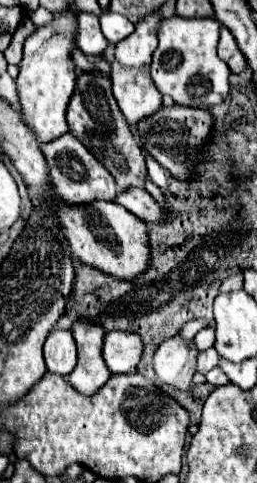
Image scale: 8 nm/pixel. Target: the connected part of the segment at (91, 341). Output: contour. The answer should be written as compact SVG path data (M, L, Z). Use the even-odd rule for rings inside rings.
M76 320L72 326L72 334L78 344L78 364L68 376L68 382L80 394L90 396L98 392L98 388L102 388L102 384L106 384L112 374L102 358L102 344L106 332L100 324Z

